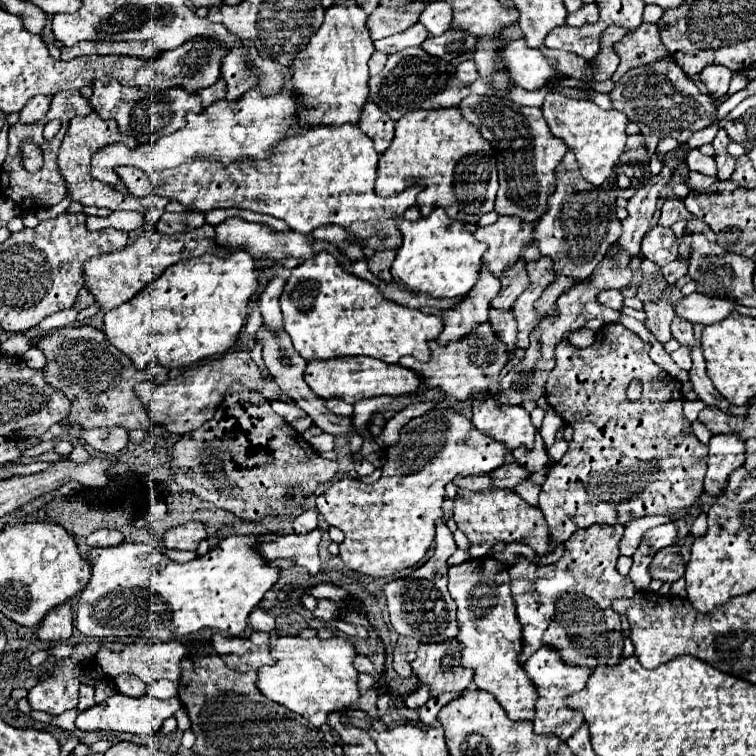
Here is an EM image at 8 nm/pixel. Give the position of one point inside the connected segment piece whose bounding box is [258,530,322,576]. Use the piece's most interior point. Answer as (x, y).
(303, 550)

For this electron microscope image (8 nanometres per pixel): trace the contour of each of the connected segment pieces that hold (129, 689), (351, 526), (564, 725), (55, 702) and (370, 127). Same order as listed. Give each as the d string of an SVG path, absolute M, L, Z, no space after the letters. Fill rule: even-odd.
M120 674L120 676L116 676L114 684L116 684L116 690L120 694L124 694L124 696L138 698L138 696L148 694L148 686L140 678L136 678L132 674Z
M434 408L424 416L412 418L402 430L400 440L392 446L384 448L384 466L382 476L374 484L362 484L354 478L342 478L334 482L324 494L316 496L316 508L324 516L324 520L336 528L340 528L346 538L340 544L340 558L350 570L378 576L392 576L396 570L418 564L426 550L434 540L436 522L444 518L442 512L442 492L454 476L468 474L486 474L506 462L508 446L504 442L494 440L492 436L480 432L468 416L462 412L454 412L452 408L442 410Z
M542 646L538 652L534 652L526 664L524 664L530 680L536 684L538 688L538 702L536 702L536 718L534 718L534 732L536 734L554 734L560 740L570 738L580 724L584 722L582 712L566 706L566 696L582 690L586 680L590 678L592 670L586 666L570 666L560 658L560 652L554 650L552 646Z
M62 658L56 662L56 666L52 668L50 676L40 680L30 692L28 692L28 702L34 710L44 710L48 714L62 714L70 708L76 708L78 704L78 678L76 678L76 670L80 670L70 658Z
M368 100L362 108L358 128L374 140L374 148L378 154L382 154L394 138L394 120L390 120L390 116L372 100Z

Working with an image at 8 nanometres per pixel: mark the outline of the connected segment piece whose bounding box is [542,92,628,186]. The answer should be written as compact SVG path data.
M552 92L546 94L546 98L544 98L542 114L544 114L552 134L562 138L568 144L568 148L572 148L576 152L582 178L594 186L600 186L610 176L614 162L624 152L624 146L628 140L626 114L618 112L618 110L602 110L588 100L572 100L562 94L552 94Z

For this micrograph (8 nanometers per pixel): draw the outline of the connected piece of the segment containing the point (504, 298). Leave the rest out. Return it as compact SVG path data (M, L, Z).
M518 258L514 264L508 266L508 270L504 270L502 278L502 290L500 294L492 300L490 306L500 308L500 310L508 310L512 308L514 300L518 298L518 294L522 294L528 288L528 272L526 272L526 262L522 258Z

